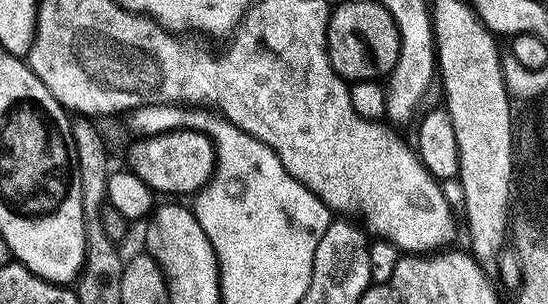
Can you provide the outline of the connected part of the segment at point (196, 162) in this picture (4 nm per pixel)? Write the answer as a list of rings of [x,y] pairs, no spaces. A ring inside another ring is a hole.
[[[180,129],[178,131],[167,131],[162,135],[151,135],[148,141],[139,141],[135,150],[131,153],[130,172],[136,173],[143,182],[148,185],[151,192],[156,195],[168,193],[171,199],[187,199],[192,195],[203,192],[204,187],[211,182],[215,173],[215,142],[205,133],[194,133],[192,129]]]

